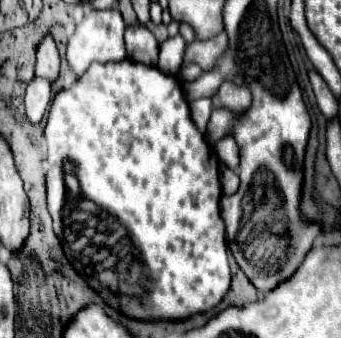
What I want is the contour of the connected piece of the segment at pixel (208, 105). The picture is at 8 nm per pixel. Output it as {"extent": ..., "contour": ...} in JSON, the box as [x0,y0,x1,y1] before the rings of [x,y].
{"extent":[189,97,212,133],"contour":[[[202,97],[202,99],[192,101],[189,105],[192,120],[197,128],[202,133],[205,133],[207,123],[212,113],[212,99],[210,99],[210,97]]]}

